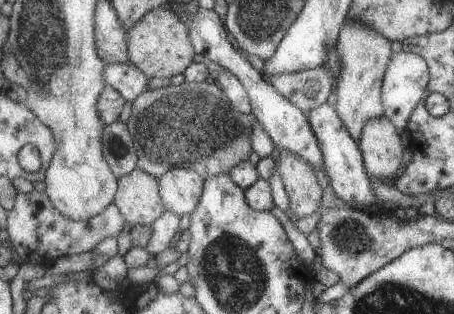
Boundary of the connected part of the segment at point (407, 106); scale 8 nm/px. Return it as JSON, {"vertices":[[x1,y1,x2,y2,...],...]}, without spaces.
{"vertices":[[399,51,391,53,389,63,387,64,382,82,381,82,381,103,383,104,383,115,388,119,399,134,406,130,408,115,418,104,418,101,424,98,424,89,429,81,429,70,426,61,417,54]]}

